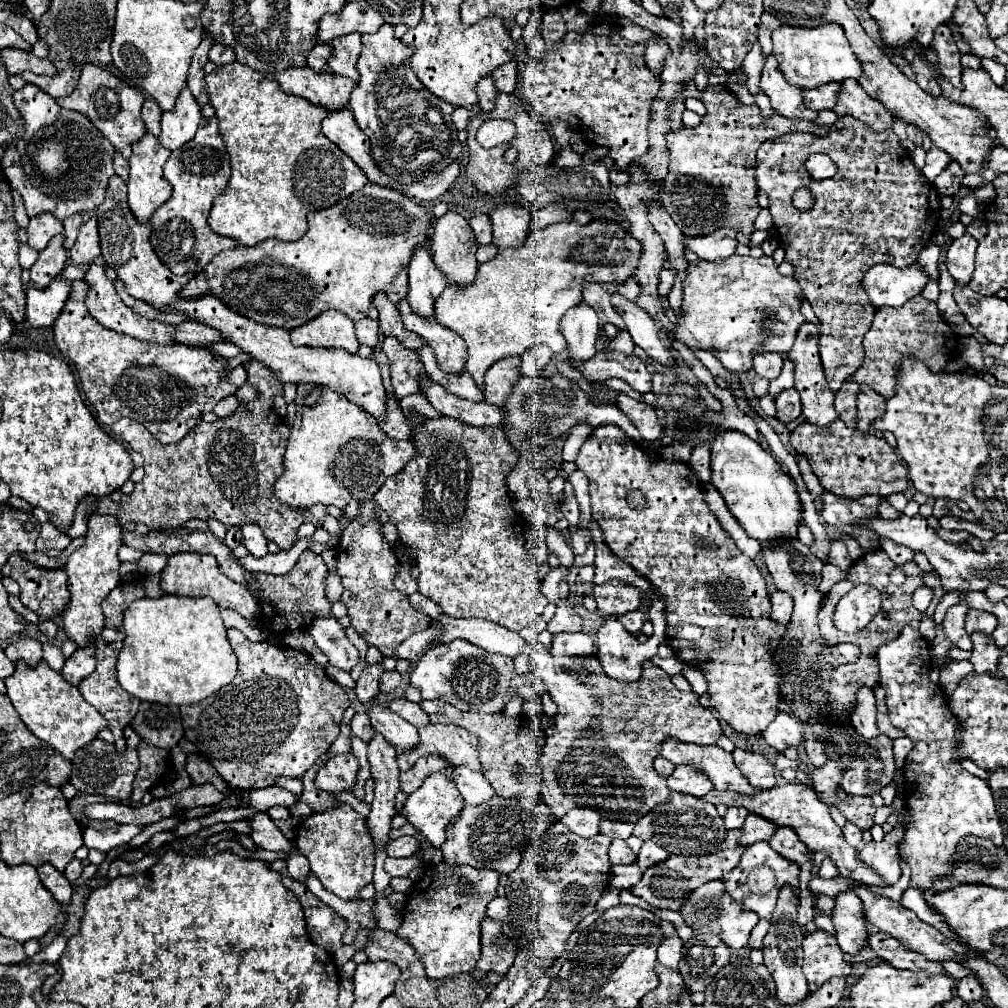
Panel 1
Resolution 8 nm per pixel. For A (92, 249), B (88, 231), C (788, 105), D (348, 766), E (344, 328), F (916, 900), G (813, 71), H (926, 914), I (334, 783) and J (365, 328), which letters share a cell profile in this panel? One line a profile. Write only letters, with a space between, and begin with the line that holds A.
A B
C
D I
E
F H
G
J

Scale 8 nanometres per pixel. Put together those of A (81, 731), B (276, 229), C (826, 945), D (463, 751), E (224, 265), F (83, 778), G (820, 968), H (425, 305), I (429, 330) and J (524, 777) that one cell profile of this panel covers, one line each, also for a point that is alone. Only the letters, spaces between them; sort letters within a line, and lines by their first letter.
A
B
C G
D
E
F
H
I
J

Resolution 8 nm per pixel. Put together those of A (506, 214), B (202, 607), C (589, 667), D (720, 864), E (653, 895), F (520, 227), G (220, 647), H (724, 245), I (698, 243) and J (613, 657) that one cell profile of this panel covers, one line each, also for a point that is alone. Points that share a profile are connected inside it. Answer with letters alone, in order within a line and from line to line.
A F
B G
C
D E
H I
J

